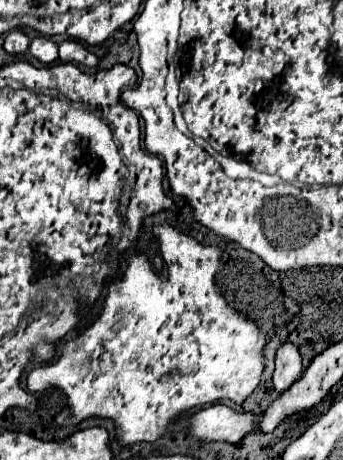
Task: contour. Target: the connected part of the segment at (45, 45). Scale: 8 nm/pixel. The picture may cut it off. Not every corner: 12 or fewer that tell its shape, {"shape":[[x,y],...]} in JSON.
{"shape":[[43,35],[31,39],[29,53],[45,65],[57,61],[57,45]]}

